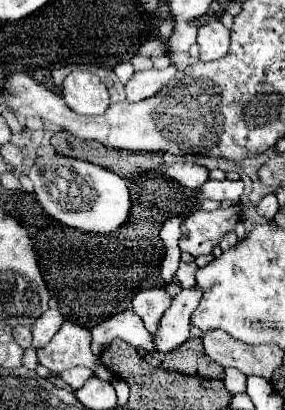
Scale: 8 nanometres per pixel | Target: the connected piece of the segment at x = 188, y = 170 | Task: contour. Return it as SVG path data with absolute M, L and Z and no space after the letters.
M176 163L166 167L166 175L184 187L198 189L208 181L208 169L196 163Z

